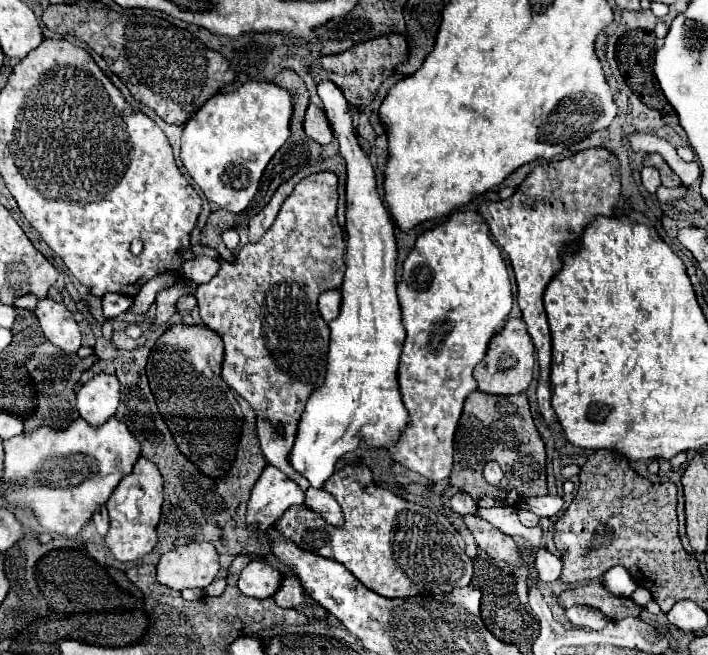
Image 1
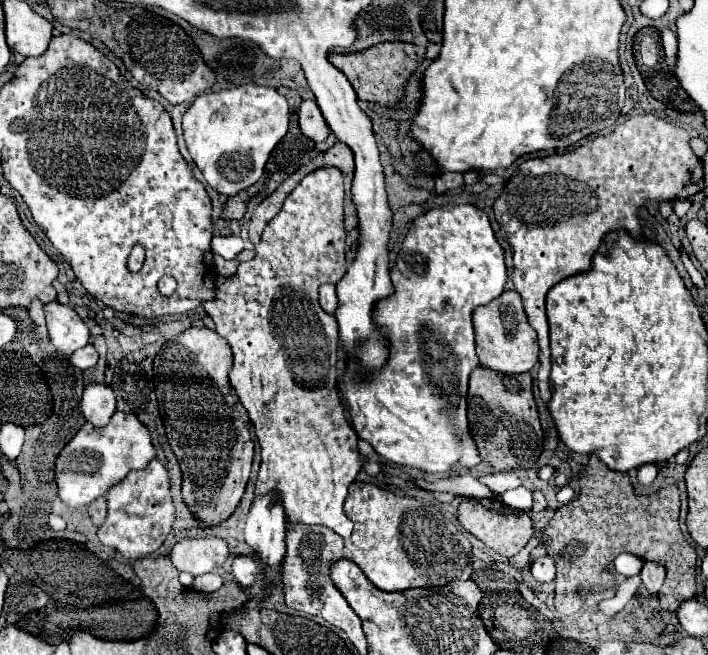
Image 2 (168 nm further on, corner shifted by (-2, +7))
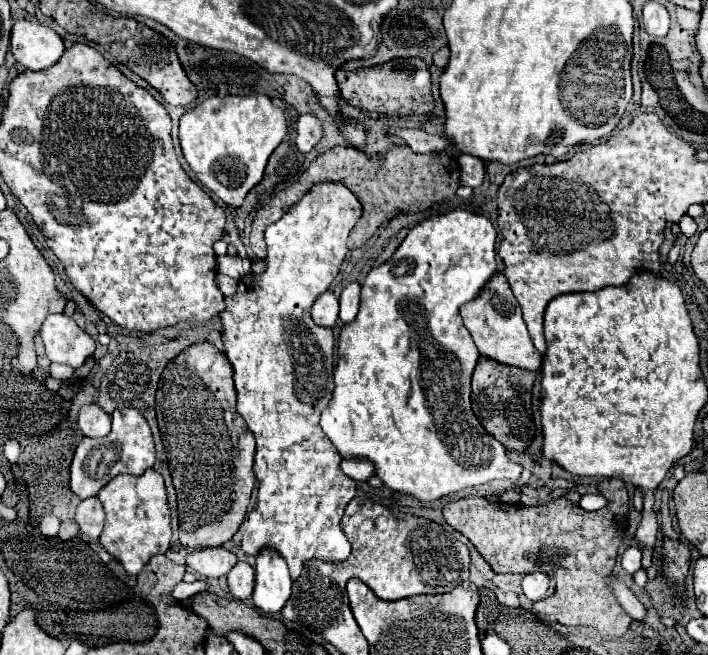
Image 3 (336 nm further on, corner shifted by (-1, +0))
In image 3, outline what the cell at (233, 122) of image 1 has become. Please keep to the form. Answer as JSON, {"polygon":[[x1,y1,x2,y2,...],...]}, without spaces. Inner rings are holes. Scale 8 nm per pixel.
{"polygon":[[264,94,250,96,210,96,180,118,180,146,196,178,228,206,240,206,244,196,262,180,270,154,286,136,286,116]]}

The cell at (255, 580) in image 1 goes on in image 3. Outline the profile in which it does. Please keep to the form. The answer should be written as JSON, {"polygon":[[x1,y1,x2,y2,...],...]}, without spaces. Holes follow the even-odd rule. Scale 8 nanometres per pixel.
{"polygon":[[238,562,230,572,228,572,228,588,234,598,244,600,252,594,254,588,254,568,248,562]]}

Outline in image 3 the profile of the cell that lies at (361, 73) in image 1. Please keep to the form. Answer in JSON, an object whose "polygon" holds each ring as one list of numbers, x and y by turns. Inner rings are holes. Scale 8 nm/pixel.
{"polygon":[[420,58,390,60,386,64,358,68,352,72,336,70,336,82,342,98,360,110,378,112,384,116,406,116,406,114,428,114,434,106,430,94,430,70]]}

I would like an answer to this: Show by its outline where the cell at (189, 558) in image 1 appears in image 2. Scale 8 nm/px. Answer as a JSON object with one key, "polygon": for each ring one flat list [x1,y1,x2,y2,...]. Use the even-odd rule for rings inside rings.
{"polygon":[[217,537,183,539,171,551,171,561,179,571,191,573,193,577,221,567,229,557,229,547]]}

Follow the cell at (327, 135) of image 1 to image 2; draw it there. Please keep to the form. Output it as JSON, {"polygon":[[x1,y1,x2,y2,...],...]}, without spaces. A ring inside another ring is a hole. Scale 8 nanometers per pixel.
{"polygon":[[303,101,299,111,299,127,301,133,313,141,325,141,329,137,329,125,325,123,325,117,321,115,321,109,315,101]]}

